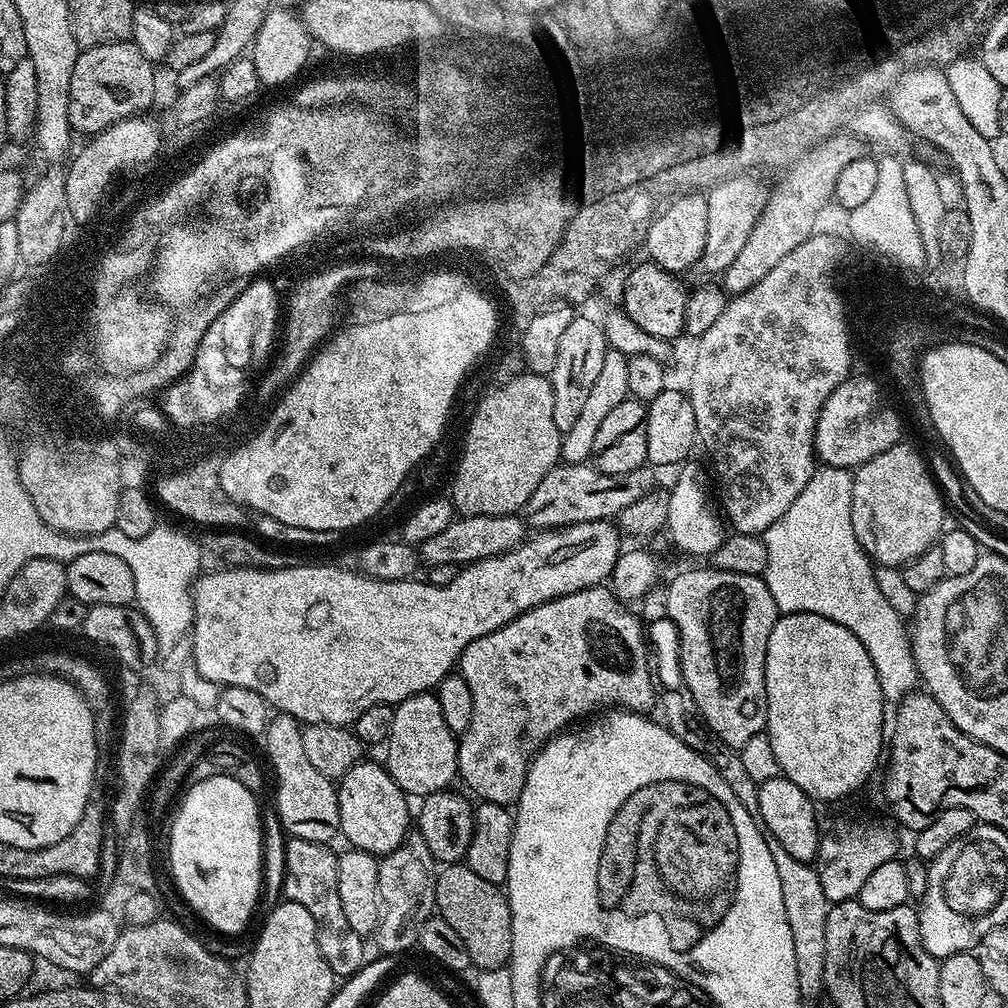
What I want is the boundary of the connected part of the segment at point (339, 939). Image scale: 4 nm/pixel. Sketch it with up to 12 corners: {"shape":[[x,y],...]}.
{"shape":[[291,837],[284,900],[316,923],[318,950],[337,978],[366,963],[365,937],[346,922],[339,855]]}

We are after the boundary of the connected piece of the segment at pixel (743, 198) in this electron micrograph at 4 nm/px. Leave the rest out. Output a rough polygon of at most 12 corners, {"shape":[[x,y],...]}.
{"shape":[[755,175],[708,189],[706,246],[694,269],[716,278],[742,254],[767,205]]}

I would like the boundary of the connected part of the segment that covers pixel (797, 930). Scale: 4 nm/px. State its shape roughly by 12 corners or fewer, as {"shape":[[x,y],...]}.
{"shape":[[764,832],[801,999],[825,991],[828,902],[813,865]]}

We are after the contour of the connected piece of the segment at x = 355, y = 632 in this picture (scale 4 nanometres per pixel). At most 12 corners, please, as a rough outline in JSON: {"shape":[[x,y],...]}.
{"shape":[[611,519],[454,582],[221,567],[191,663],[304,724],[435,689],[526,610],[603,585]]}

